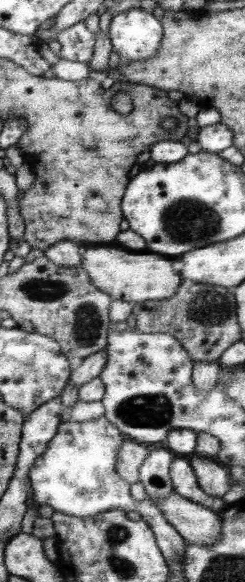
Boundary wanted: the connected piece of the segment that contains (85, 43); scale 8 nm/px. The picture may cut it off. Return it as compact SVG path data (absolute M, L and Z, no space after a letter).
M83 21L59 31L55 40L61 45L57 54L61 59L86 64L92 58L95 37L86 29Z

